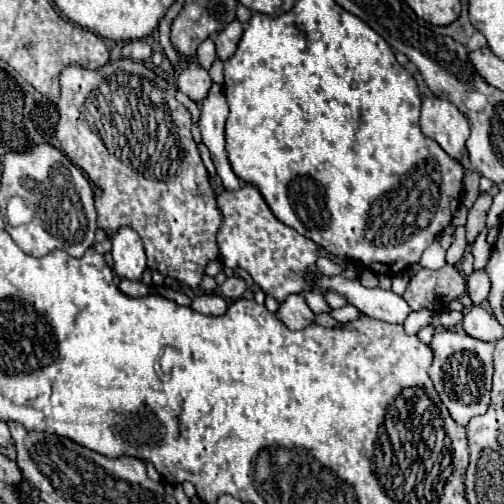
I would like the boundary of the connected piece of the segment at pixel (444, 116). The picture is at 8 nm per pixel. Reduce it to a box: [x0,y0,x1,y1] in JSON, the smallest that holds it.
[419,96,469,158]

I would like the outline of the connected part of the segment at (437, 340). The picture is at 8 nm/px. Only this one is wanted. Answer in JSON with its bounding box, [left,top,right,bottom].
[429,330,493,426]

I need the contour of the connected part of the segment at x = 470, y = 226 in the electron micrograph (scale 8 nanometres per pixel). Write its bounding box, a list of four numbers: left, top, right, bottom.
[465,194,491,244]

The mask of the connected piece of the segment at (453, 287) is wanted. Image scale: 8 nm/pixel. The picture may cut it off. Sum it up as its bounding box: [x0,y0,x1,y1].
[403,266,465,312]

